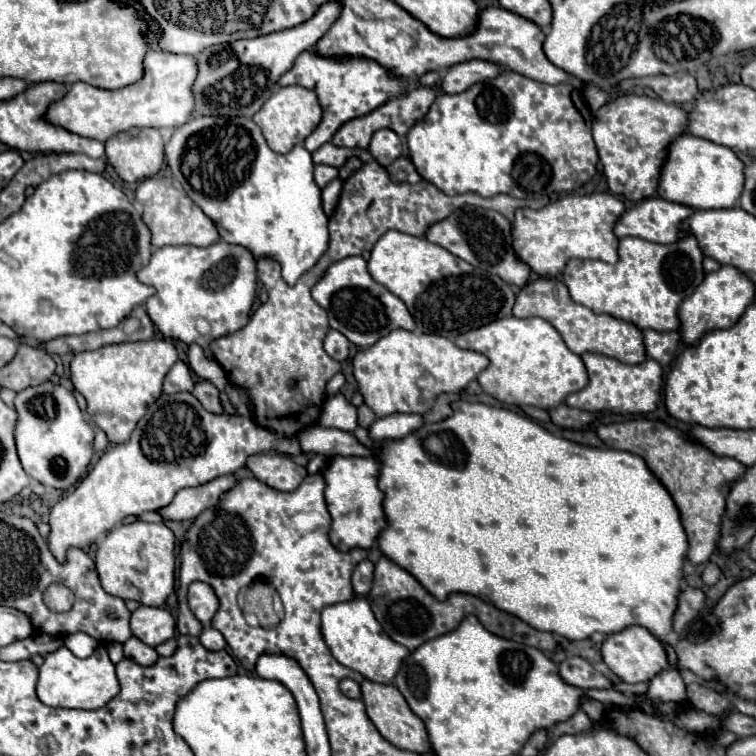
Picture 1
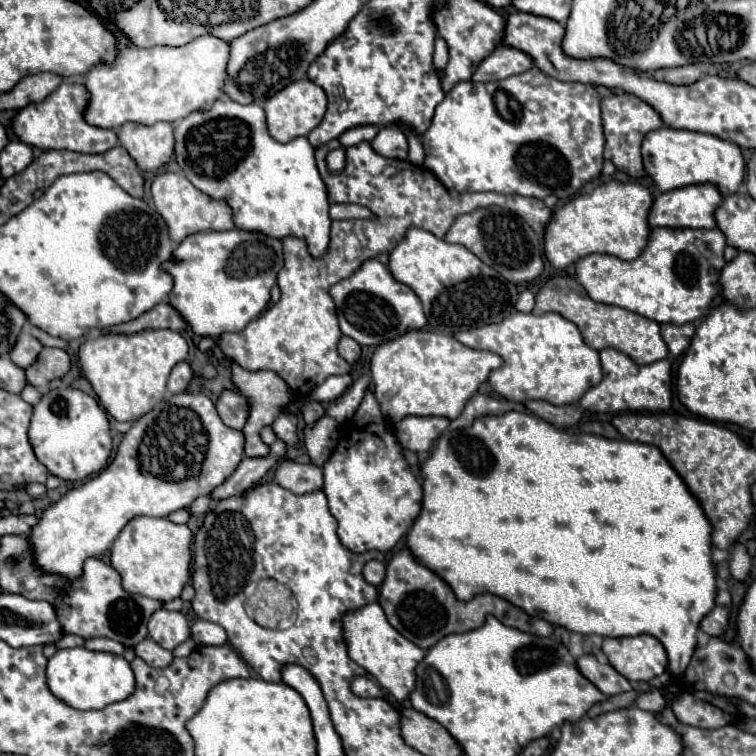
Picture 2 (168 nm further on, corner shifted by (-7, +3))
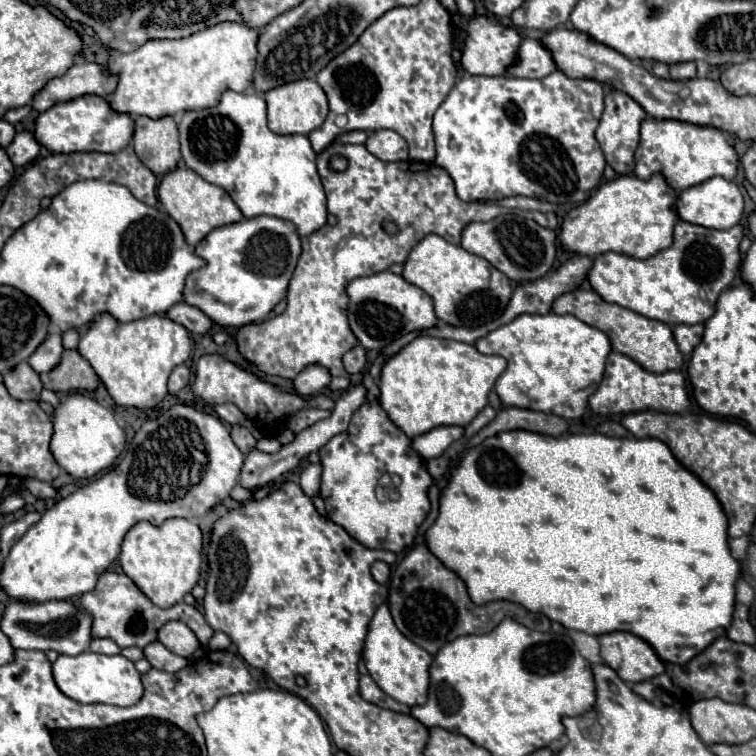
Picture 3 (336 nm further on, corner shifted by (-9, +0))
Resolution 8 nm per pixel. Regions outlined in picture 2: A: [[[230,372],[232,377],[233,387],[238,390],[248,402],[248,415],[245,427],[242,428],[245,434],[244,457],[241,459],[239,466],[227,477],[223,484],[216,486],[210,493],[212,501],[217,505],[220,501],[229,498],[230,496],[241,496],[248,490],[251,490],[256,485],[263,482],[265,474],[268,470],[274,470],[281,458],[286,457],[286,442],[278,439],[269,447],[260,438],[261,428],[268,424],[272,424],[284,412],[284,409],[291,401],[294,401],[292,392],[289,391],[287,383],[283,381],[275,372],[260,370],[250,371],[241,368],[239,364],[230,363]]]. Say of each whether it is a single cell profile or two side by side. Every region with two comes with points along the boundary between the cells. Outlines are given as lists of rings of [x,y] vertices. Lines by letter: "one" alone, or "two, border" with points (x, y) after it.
A: two, border (270, 447), (269, 453), (262, 457), (244, 456)

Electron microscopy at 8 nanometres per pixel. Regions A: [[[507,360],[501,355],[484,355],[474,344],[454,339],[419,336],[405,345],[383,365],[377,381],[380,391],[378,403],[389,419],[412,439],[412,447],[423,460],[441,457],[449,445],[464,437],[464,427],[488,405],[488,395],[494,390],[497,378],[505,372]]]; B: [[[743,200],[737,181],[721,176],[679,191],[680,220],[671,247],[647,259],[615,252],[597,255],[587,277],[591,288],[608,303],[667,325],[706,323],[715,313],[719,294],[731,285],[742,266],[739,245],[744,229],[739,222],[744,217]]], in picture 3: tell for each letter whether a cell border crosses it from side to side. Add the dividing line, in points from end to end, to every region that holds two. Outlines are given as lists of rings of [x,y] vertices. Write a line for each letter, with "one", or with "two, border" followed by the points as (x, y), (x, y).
A: two, border (463, 427), (461, 425), (434, 426), (412, 440)
B: two, border (680, 220), (684, 219), (688, 222), (718, 229), (729, 228), (738, 224)

